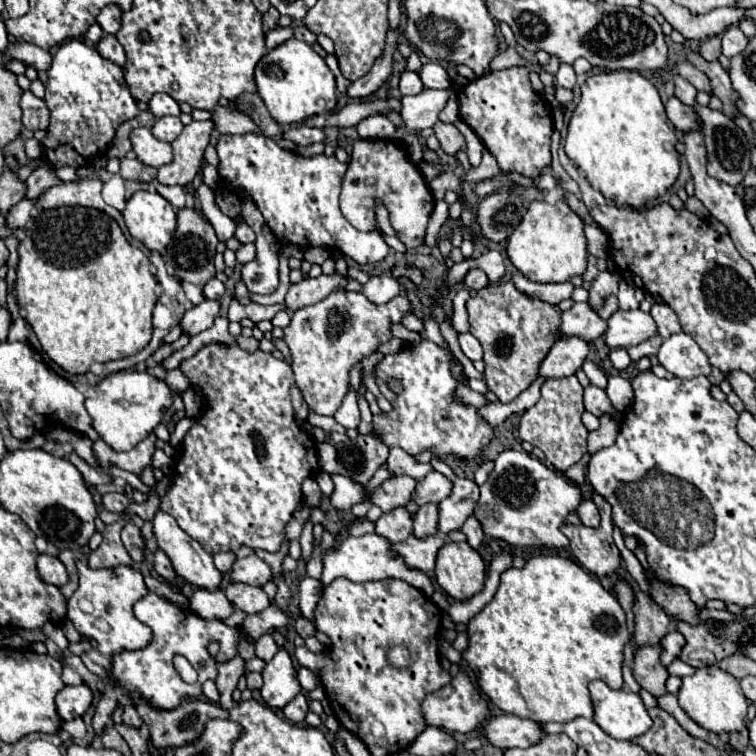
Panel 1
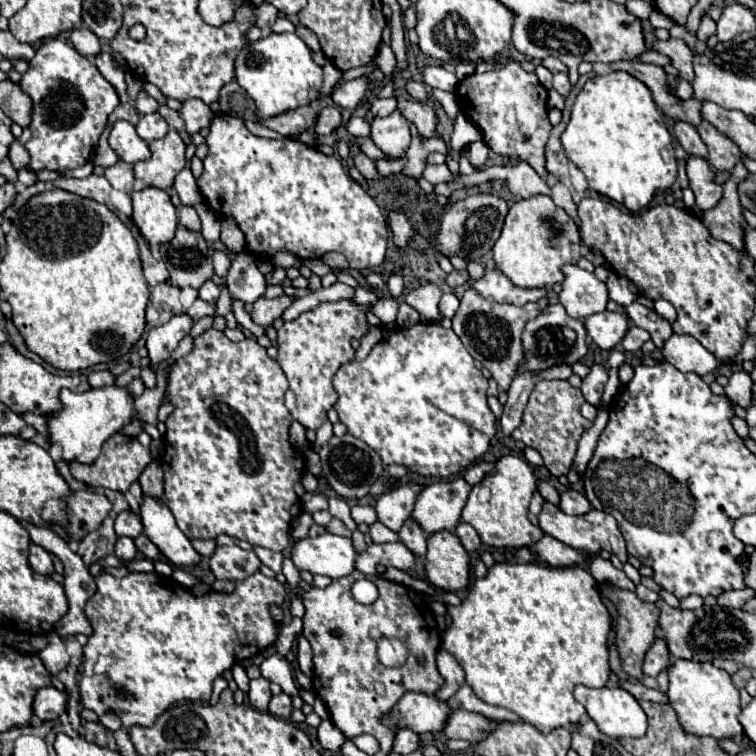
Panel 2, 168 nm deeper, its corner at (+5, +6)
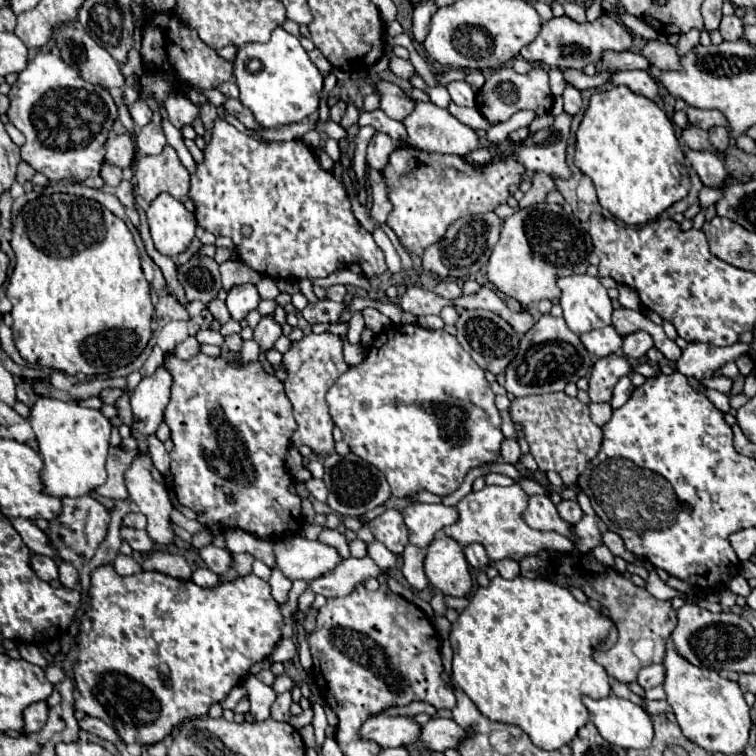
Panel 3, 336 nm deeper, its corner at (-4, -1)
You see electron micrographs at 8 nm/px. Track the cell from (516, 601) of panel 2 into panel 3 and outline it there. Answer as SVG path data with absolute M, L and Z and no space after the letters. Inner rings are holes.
M500 575L494 577L490 581L488 587L480 587L468 607L458 615L458 619L452 623L452 629L450 629L450 643L452 643L452 649L456 653L456 661L452 663L452 679L456 681L456 685L472 699L472 703L478 707L478 711L488 717L490 721L498 721L498 723L508 723L508 725L516 725L520 727L524 733L528 733L528 737L532 739L532 743L540 749L548 749L548 751L554 751L562 745L568 745L580 727L584 727L588 723L588 709L582 709L582 695L588 695L592 699L604 699L608 697L610 693L610 677L608 673L604 671L602 665L598 665L594 659L592 659L592 651L594 651L594 645L598 645L600 641L604 641L608 637L612 629L612 621L608 617L602 617L596 609L592 609L588 603L578 603L572 593L552 581L546 581L546 579L528 579L528 577L514 577L514 579L502 579Z

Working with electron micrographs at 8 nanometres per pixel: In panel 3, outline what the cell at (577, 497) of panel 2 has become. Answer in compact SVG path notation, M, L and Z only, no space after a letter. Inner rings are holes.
M562 501L560 505L556 505L556 509L558 509L560 517L564 521L568 521L568 523L578 523L582 519L582 515L584 515L576 501Z

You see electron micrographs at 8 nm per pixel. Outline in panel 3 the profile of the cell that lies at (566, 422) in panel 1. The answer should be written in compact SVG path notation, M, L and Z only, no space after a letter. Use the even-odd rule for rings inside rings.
M564 391L514 399L510 403L510 419L514 425L522 427L522 437L526 439L538 469L544 473L556 471L568 487L576 485L588 461L600 451L602 429L592 423L588 405L580 403L576 397L568 397Z

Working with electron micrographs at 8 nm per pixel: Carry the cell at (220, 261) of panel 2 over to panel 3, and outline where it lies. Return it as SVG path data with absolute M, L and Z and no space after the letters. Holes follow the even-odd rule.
M224 261L220 265L220 273L222 273L222 289L232 289L234 285L244 285L244 283L250 283L250 285L256 285L260 281L260 273L256 273L254 269L246 267L244 263L240 261Z

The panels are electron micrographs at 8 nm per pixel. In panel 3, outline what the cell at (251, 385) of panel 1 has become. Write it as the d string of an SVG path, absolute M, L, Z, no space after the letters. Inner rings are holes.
M224 351L218 359L198 353L188 361L176 355L168 355L164 361L164 367L172 375L172 395L164 409L164 423L170 427L174 441L174 451L170 453L172 489L178 501L194 509L198 521L208 527L242 529L266 541L296 535L304 519L300 513L300 497L288 489L292 477L284 467L290 437L296 431L292 405L284 393L284 383L266 373L258 361L232 367L232 359L234 353ZM228 493L234 495L234 503L228 499Z

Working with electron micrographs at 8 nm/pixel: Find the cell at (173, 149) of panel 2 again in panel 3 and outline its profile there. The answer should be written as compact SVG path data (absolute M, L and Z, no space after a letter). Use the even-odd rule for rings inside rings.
M166 145L160 155L140 155L136 165L138 197L152 203L162 191L174 199L184 199L190 191L190 175L170 145Z

